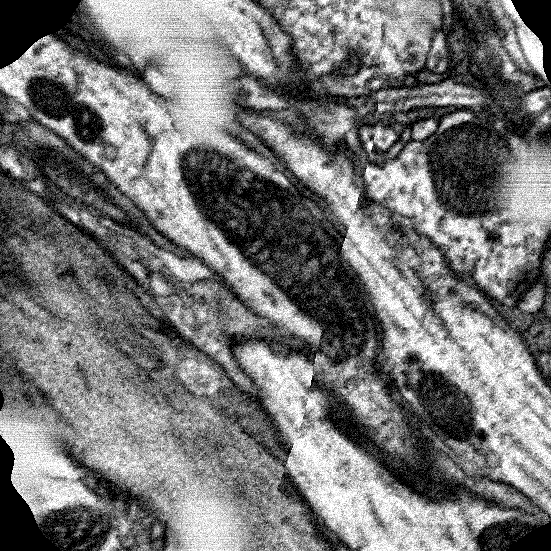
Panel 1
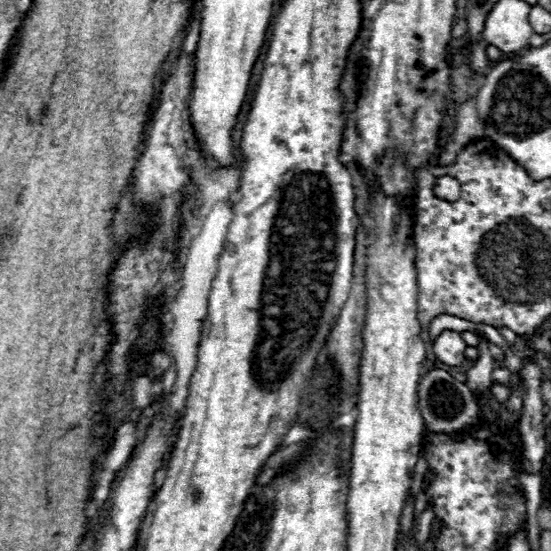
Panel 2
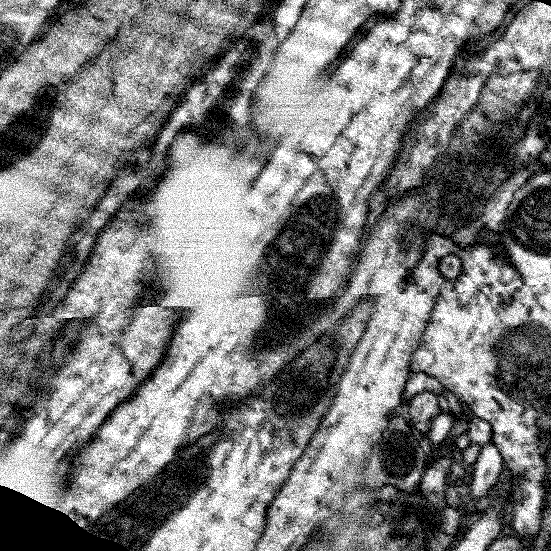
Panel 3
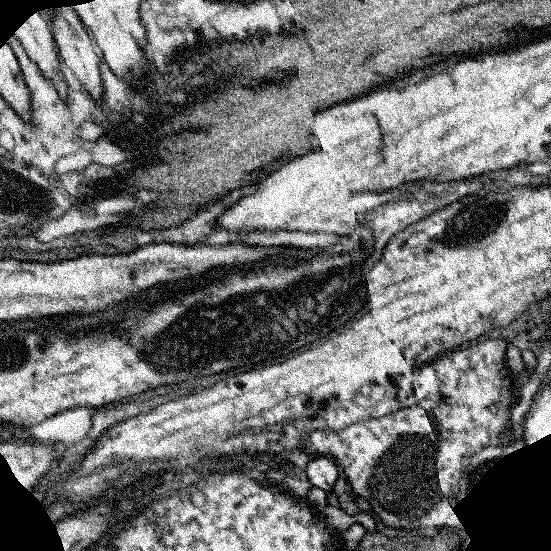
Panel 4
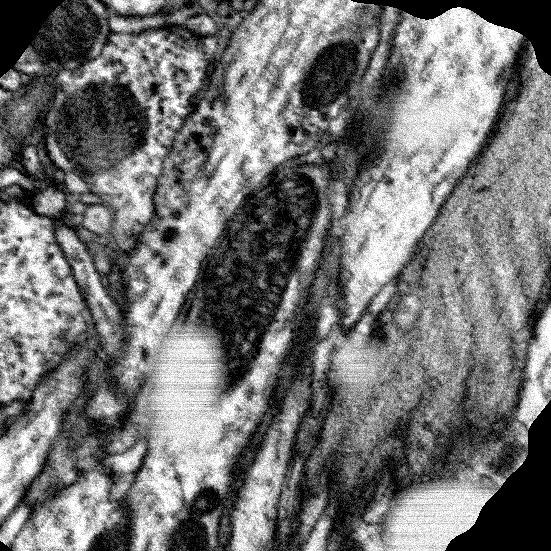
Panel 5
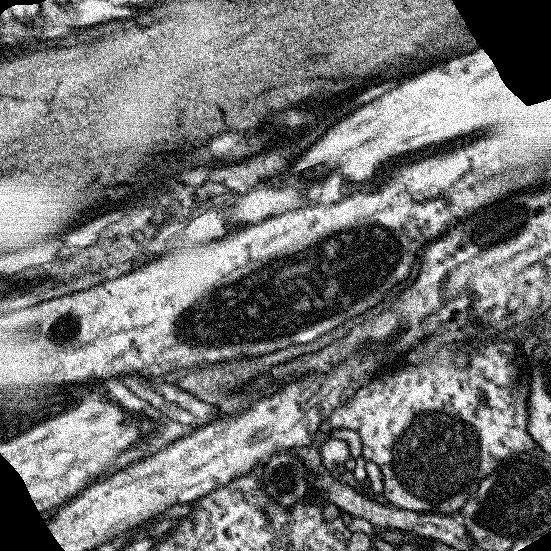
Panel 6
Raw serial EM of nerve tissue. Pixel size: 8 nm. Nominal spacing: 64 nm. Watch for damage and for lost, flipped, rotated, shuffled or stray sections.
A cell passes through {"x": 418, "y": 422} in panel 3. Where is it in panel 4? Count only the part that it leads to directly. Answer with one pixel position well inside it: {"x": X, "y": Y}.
{"x": 321, "y": 473}

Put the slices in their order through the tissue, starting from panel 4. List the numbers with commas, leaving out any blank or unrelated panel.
4, 5, 1, 6, 2, 3

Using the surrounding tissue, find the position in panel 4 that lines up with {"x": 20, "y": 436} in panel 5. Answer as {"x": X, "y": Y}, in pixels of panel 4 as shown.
{"x": 97, "y": 531}

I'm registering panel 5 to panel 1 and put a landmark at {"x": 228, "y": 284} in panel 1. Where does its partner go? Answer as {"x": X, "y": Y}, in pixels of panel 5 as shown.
{"x": 310, "y": 315}

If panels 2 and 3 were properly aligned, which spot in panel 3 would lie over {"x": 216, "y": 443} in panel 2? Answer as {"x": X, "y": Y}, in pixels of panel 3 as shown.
{"x": 171, "y": 401}

